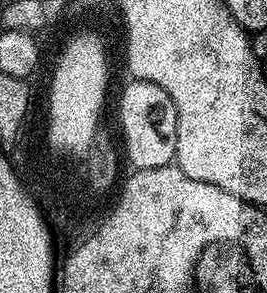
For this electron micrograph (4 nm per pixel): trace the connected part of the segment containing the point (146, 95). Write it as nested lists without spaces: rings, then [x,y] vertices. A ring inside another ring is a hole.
[[[132,79],[129,82],[129,85],[120,93],[120,133],[124,136],[124,143],[122,141],[123,156],[126,158],[126,161],[132,164],[131,168],[133,170],[166,167],[173,164],[176,159],[178,115],[170,95],[166,95],[166,91],[162,91],[162,87],[158,87],[149,81]]]

